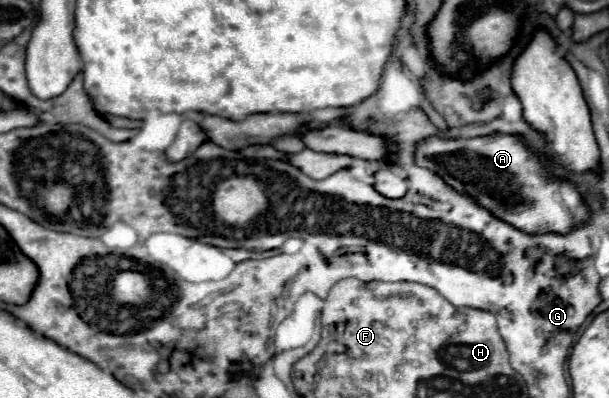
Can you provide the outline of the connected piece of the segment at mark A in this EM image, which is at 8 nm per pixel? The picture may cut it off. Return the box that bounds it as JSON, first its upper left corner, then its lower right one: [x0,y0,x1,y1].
[416,133,588,235]

